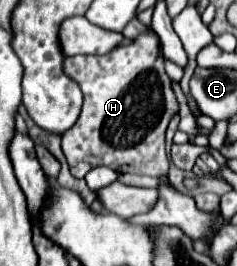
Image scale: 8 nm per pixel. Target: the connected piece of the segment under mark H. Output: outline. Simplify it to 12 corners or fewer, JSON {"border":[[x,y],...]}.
{"border":[[157,33],[67,57],[70,172],[165,175],[177,111]]}

